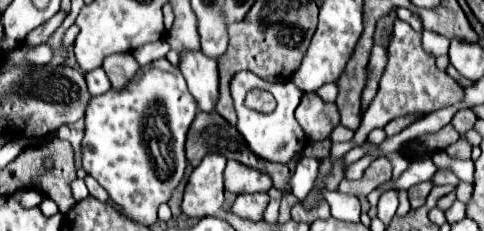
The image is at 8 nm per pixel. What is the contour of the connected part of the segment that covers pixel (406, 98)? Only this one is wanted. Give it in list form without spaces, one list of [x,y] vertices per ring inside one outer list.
[[[395,20],[393,38],[391,38],[391,44],[387,48],[387,54],[389,54],[389,62],[387,62],[385,72],[381,76],[379,92],[371,100],[367,110],[363,112],[363,120],[361,120],[359,130],[355,132],[355,138],[351,142],[345,142],[345,144],[335,142],[331,146],[331,158],[345,156],[351,148],[363,144],[367,134],[373,128],[383,128],[393,118],[407,116],[407,114],[413,114],[413,112],[429,114],[429,112],[435,112],[435,110],[441,110],[441,108],[455,106],[455,104],[463,102],[463,92],[465,92],[463,86],[459,86],[449,74],[445,74],[443,70],[437,68],[435,56],[423,50],[421,32],[415,32],[407,22]]]

